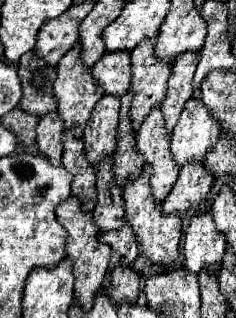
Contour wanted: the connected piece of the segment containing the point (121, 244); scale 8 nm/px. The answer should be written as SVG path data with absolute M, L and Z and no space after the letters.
M128 225L116 229L116 231L108 231L108 233L100 233L100 243L106 243L110 245L118 257L122 259L122 263L126 267L130 267L136 257L138 257L138 247L136 247L136 241L132 239L132 231L128 231Z

